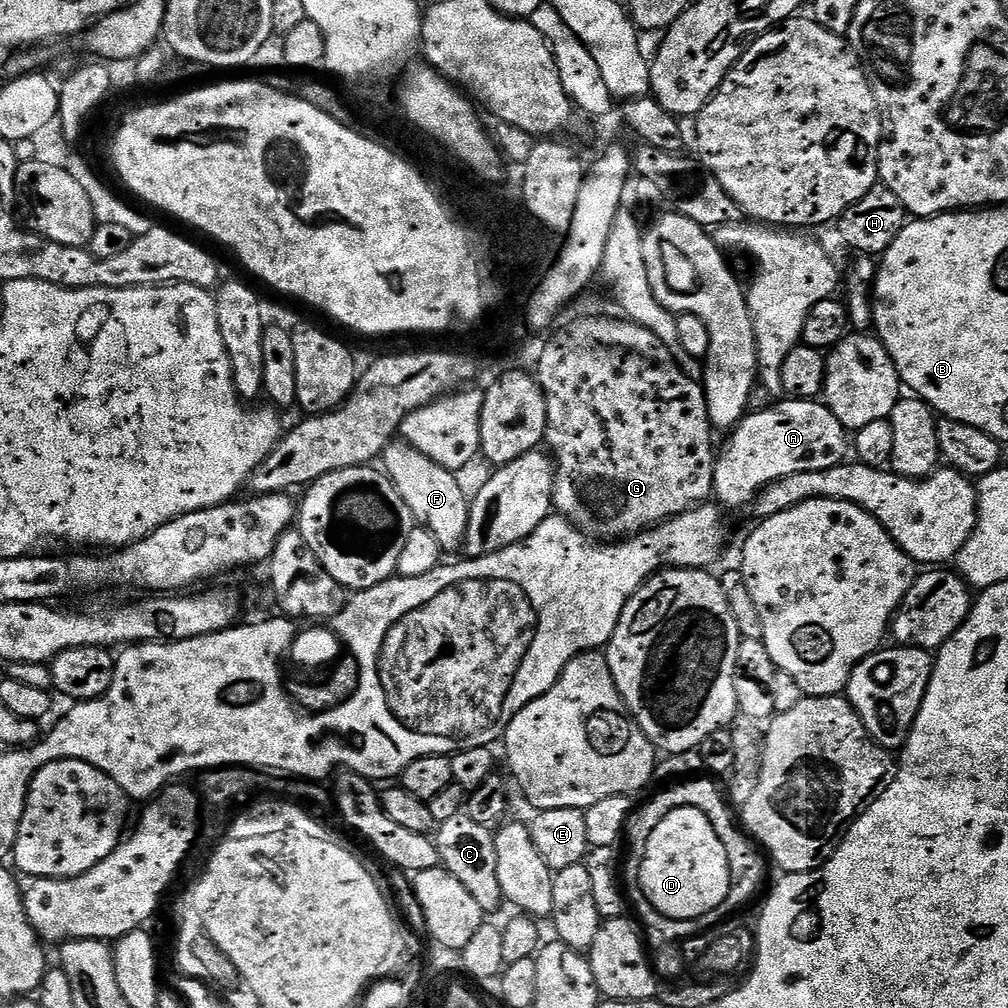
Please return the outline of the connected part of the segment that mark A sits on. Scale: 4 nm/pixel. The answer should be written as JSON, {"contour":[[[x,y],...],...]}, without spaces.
{"contour":[[[791,398],[781,399],[772,406],[761,412],[749,411],[744,419],[731,429],[728,440],[728,449],[719,453],[716,461],[716,470],[712,474],[712,486],[714,496],[725,509],[740,508],[751,505],[756,499],[756,493],[768,484],[781,480],[783,476],[798,474],[799,472],[817,472],[827,470],[839,464],[845,463],[847,454],[850,452],[850,432],[834,418],[834,414],[827,404],[819,399],[815,400],[793,400]]]}

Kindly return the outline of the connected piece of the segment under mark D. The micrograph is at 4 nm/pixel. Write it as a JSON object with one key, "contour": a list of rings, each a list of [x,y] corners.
{"contour":[[[679,808],[658,826],[654,826],[654,834],[650,834],[650,842],[642,849],[642,866],[640,867],[640,891],[663,916],[672,920],[692,920],[702,918],[710,914],[730,894],[730,862],[727,860],[727,852],[722,846],[721,839],[714,830],[710,818],[702,814],[697,808]]]}

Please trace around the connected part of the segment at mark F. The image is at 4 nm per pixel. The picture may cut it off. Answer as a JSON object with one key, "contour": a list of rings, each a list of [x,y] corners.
{"contour":[[[393,442],[385,448],[382,468],[394,482],[398,494],[402,494],[402,502],[410,506],[413,521],[432,534],[445,553],[459,549],[468,529],[470,499],[458,487],[456,473],[438,466],[438,462],[403,442]]]}

